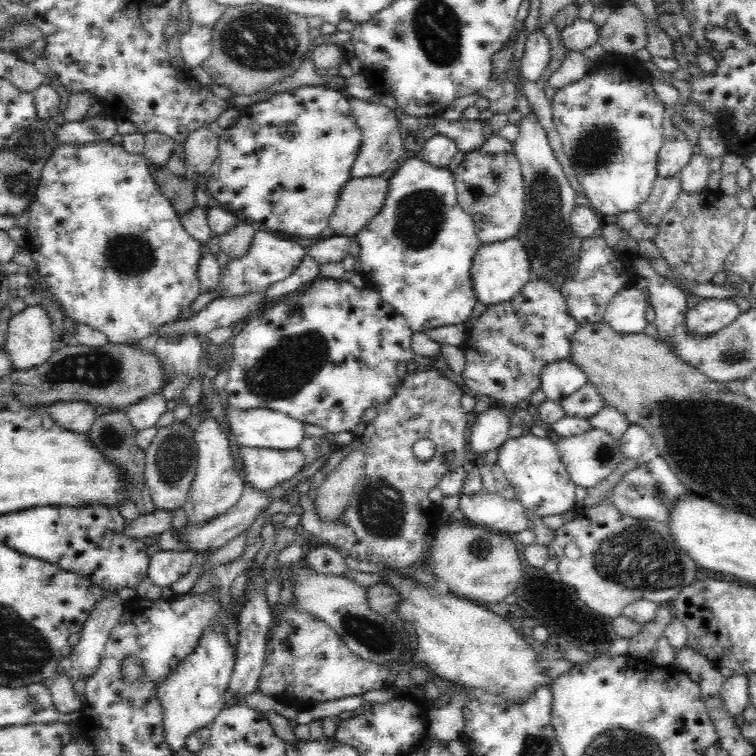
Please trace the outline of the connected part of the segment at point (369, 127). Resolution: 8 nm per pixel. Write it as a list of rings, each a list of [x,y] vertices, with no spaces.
[[[347,94],[352,105],[352,115],[356,117],[357,127],[361,130],[361,144],[356,160],[350,168],[350,178],[381,176],[386,170],[393,169],[407,154],[400,137],[397,111],[380,104],[377,99],[358,99]]]

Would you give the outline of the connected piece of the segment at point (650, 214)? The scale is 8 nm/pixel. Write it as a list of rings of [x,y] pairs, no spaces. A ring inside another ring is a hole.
[[[679,175],[656,179],[648,198],[636,208],[642,223],[657,226],[680,194]]]

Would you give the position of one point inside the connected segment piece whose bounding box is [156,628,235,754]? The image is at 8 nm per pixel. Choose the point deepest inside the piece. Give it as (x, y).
(191, 697)

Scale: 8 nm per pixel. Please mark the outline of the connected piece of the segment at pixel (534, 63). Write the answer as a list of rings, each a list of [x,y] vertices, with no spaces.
[[[534,32],[526,42],[519,73],[524,80],[538,81],[550,61],[550,46],[543,32]]]

